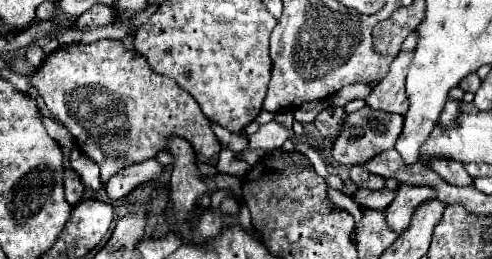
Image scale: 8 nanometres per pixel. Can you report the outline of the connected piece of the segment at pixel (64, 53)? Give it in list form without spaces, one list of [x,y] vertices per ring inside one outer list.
[[[106,38],[92,44],[64,44],[46,56],[30,80],[38,94],[44,98],[52,118],[64,124],[76,146],[98,164],[102,182],[108,182],[108,178],[130,164],[156,158],[158,152],[168,150],[170,136],[188,140],[200,158],[210,158],[220,152],[220,142],[214,136],[210,120],[202,114],[198,102],[174,80],[156,74],[146,58],[138,50],[128,48],[122,40]]]

